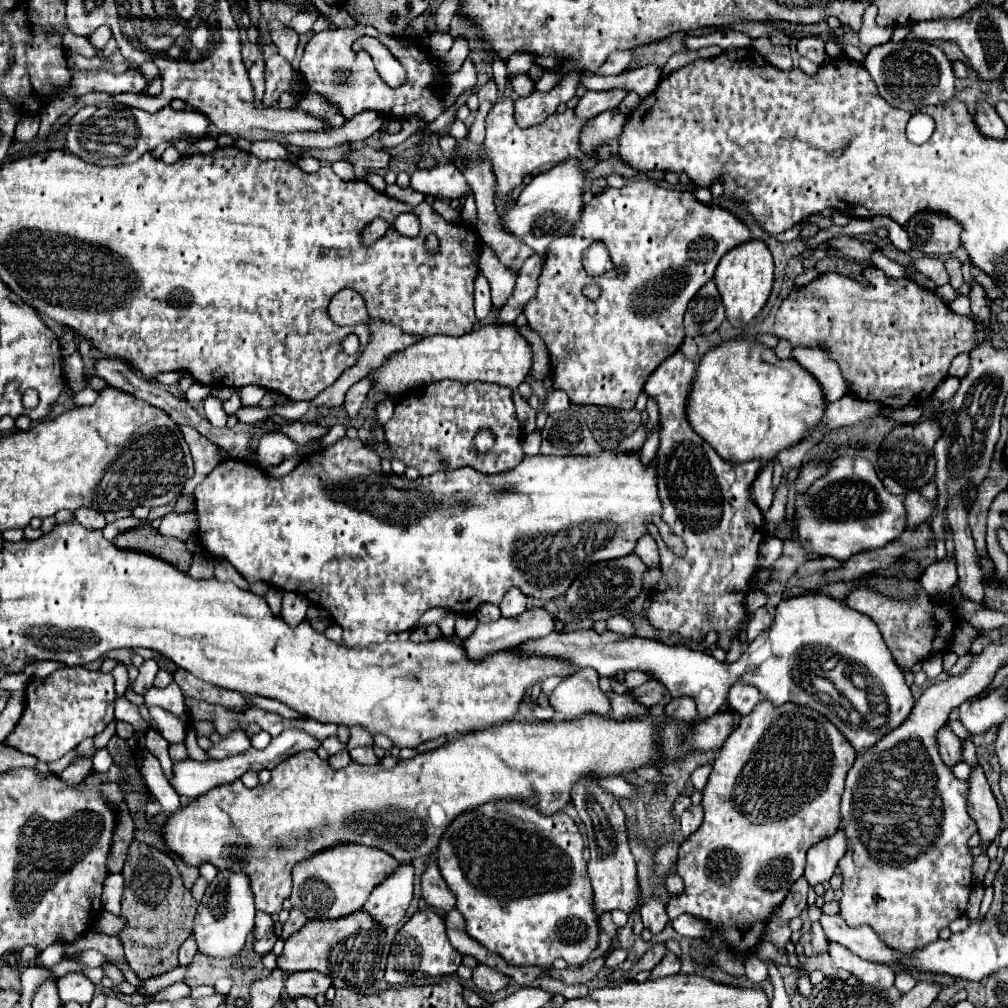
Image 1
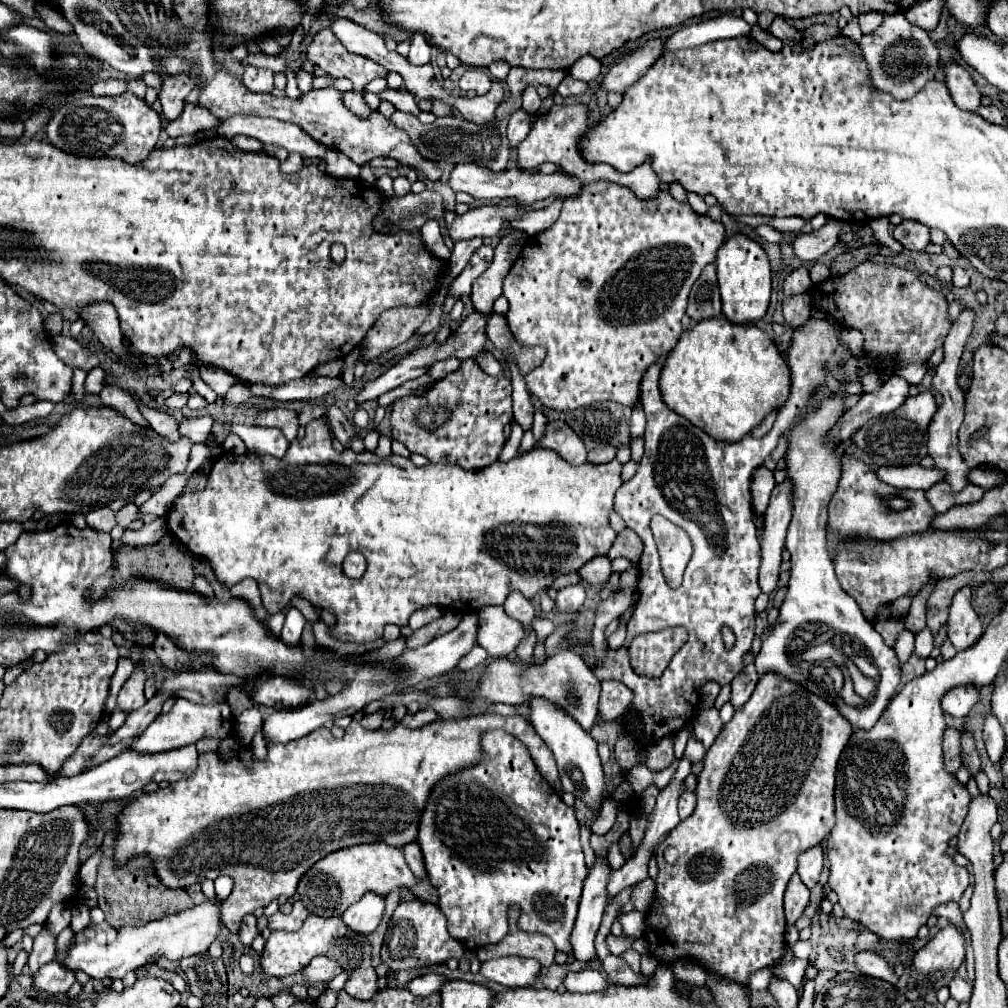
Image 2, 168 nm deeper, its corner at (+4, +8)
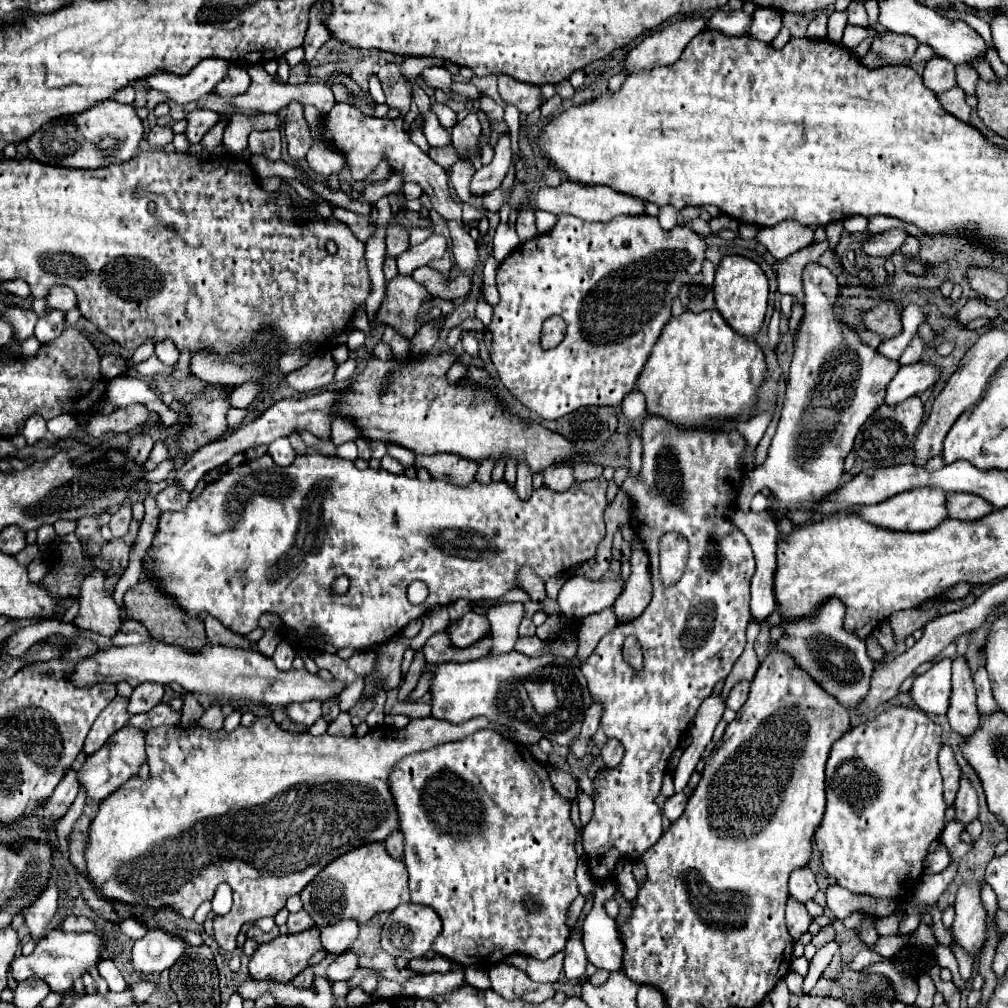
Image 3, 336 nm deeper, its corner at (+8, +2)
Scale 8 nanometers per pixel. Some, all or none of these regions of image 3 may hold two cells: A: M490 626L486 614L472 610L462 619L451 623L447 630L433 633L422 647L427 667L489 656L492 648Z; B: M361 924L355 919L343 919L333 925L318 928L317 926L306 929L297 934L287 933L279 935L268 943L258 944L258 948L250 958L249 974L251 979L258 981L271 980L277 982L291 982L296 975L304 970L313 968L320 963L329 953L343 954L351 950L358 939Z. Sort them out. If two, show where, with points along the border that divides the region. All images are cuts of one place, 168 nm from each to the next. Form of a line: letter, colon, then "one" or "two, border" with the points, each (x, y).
A: two, border (447, 630), (451, 642), (458, 647), (466, 647), (477, 643), (485, 639), (489, 634)
B: two, border (320, 928), (320, 941), (328, 953)

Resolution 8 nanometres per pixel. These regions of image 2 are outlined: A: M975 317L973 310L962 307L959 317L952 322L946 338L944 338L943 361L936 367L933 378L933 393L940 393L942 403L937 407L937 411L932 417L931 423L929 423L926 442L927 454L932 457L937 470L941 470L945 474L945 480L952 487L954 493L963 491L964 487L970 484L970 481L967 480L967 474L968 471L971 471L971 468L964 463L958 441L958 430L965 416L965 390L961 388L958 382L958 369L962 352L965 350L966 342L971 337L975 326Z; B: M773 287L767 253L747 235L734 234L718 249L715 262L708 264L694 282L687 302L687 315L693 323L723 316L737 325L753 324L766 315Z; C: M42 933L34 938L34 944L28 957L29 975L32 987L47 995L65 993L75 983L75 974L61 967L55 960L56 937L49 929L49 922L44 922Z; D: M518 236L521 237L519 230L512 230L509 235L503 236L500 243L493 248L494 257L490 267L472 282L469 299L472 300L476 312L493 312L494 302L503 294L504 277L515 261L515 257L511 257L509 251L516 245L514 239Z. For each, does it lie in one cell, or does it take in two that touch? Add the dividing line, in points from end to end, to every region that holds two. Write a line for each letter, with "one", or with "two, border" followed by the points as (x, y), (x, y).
A: one
B: two, border (715, 262), (716, 280), (723, 315)
C: two, border (54, 960), (45, 962), (30, 975)
D: one

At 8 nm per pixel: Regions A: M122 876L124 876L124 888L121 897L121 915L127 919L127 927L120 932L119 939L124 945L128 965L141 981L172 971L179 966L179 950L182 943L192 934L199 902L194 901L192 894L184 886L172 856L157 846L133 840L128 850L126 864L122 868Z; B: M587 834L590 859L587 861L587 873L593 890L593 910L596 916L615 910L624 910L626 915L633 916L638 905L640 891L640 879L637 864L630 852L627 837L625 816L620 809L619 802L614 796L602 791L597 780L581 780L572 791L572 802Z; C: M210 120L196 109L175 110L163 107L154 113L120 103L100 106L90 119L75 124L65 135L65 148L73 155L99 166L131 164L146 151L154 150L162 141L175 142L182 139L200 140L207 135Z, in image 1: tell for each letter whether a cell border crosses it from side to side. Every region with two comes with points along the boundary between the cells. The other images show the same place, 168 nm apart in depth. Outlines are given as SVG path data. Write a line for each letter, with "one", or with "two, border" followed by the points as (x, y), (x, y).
A: one
B: one
C: one

